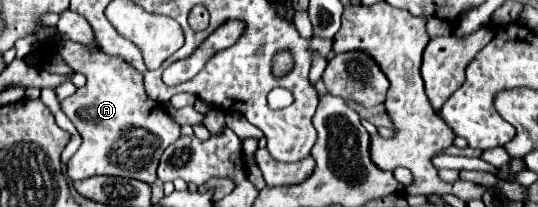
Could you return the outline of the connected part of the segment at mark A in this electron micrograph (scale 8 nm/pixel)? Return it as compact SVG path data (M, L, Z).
M63 39L57 53L65 63L87 75L87 85L61 101L63 113L77 127L83 143L67 163L67 175L73 181L93 175L115 175L153 183L163 151L181 137L181 125L167 115L167 109L153 101L143 87L143 75L121 57L105 55L99 49L87 49Z

